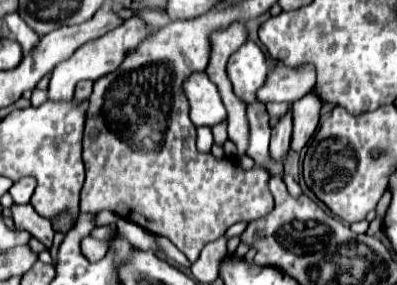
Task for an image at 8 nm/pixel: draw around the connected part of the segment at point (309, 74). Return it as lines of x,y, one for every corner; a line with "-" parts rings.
314,64
302,66
276,66
266,80
266,88
258,92
262,102
296,102
306,92
316,86
316,68

